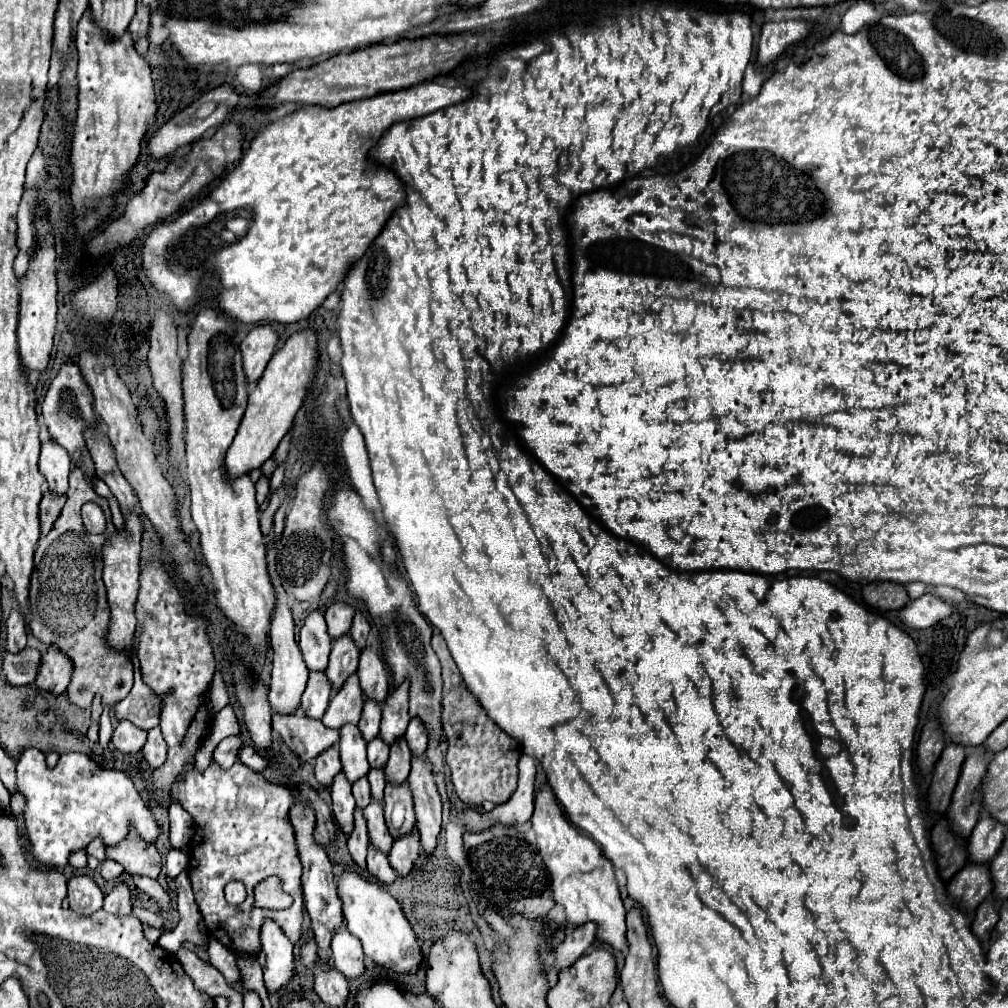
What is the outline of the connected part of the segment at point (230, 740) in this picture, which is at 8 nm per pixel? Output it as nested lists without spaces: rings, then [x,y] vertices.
[[[226,737],[224,741],[218,743],[216,751],[214,751],[214,761],[222,767],[228,769],[238,761],[238,753],[242,749],[242,737]]]

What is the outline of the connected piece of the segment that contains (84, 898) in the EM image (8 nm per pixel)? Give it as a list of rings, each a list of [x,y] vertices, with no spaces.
[[[76,875],[68,881],[68,907],[74,913],[88,917],[102,907],[102,901],[104,895],[90,877]]]

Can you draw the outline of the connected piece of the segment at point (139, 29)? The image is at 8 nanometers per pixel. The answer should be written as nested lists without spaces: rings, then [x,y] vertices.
[[[138,3],[134,21],[130,23],[130,29],[128,29],[128,31],[130,31],[132,39],[134,39],[134,49],[136,49],[140,55],[146,55],[146,51],[148,51],[148,41],[146,41],[148,23],[150,23],[150,9],[144,7],[142,3]]]

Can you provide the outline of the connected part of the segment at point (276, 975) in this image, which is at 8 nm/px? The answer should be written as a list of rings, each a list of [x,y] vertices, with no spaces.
[[[266,921],[262,927],[262,951],[258,963],[264,971],[268,993],[278,993],[294,979],[294,945],[274,921]]]

